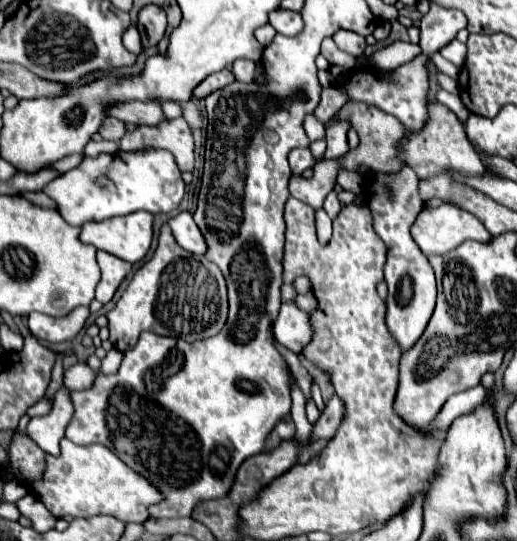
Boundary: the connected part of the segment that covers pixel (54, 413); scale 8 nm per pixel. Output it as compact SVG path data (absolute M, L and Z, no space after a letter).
M62 385L54 395L54 407L44 417L32 417L27 425L26 433L30 439L38 443L38 447L50 455L60 453L60 439L74 415L74 405L70 399L70 389Z

